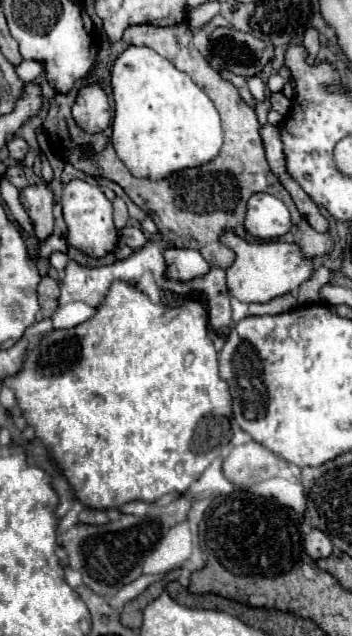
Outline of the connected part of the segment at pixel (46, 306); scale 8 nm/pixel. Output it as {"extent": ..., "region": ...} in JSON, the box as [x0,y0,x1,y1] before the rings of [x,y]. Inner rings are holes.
{"extent":[38,277,60,317],"region":[[[42,277],[42,281],[38,283],[38,299],[40,299],[40,305],[44,309],[44,317],[50,317],[56,309],[56,301],[58,301],[58,295],[60,295],[60,287],[58,283],[52,279],[52,277]]]}

